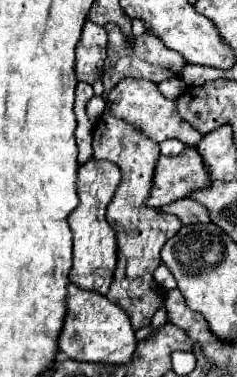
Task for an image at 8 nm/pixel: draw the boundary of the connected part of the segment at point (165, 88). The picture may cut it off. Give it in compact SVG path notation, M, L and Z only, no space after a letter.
M172 77L172 79L166 79L166 81L158 83L158 89L166 99L178 99L184 93L186 85L180 77Z

